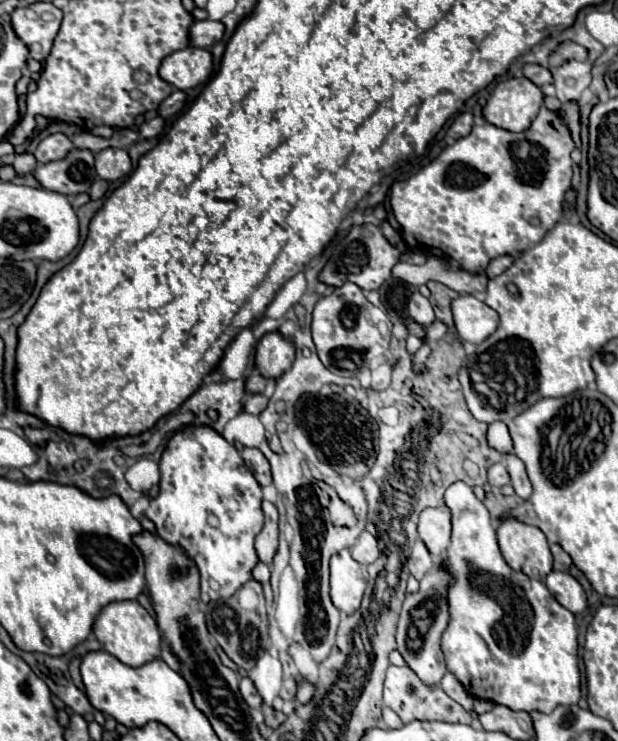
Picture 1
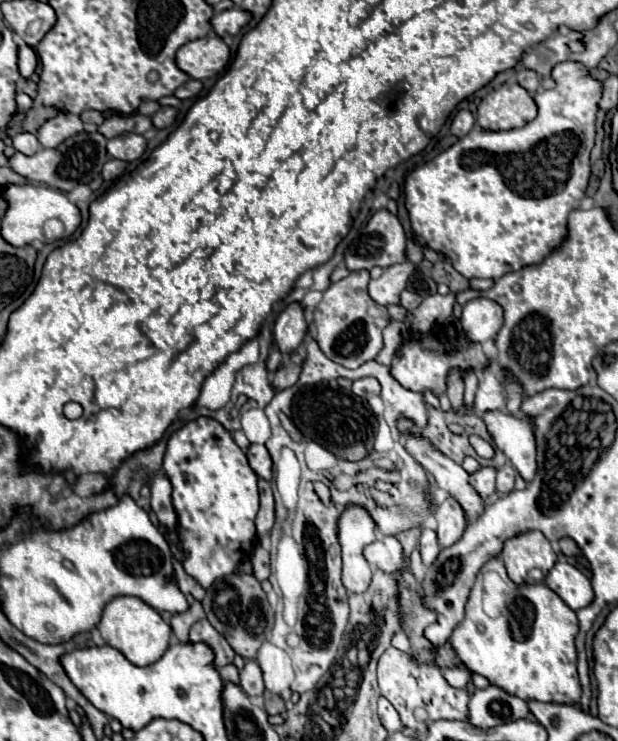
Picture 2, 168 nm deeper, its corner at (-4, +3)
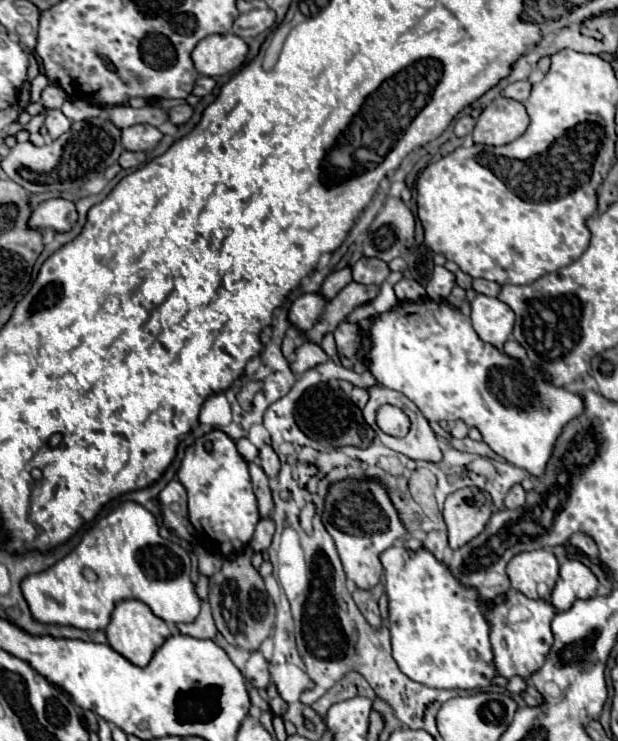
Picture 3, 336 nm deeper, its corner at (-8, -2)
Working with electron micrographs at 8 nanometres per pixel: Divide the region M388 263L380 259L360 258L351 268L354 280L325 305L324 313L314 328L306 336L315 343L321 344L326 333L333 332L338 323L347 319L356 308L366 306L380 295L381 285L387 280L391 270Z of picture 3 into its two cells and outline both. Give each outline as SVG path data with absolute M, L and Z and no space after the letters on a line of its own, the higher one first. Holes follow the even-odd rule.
M362 257L355 263L355 266L351 268L351 271L354 273L354 280L358 284L382 285L382 283L387 280L388 275L391 274L388 266L387 262L383 262L380 259L367 259Z
M353 280L325 305L324 313L320 315L314 328L307 332L307 338L320 345L326 333L332 333L338 323L347 319L347 316L356 311L356 308L374 301L380 295L380 290L379 284L364 285Z

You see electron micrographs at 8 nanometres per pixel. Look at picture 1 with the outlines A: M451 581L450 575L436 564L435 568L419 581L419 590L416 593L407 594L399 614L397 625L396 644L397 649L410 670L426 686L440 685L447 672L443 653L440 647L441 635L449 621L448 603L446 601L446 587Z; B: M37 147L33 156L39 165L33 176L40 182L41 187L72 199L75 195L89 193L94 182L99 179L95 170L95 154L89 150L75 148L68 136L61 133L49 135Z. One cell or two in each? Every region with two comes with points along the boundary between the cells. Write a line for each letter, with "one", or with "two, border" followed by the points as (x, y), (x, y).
A: one
B: two, border (74, 146), (61, 159), (39, 165)

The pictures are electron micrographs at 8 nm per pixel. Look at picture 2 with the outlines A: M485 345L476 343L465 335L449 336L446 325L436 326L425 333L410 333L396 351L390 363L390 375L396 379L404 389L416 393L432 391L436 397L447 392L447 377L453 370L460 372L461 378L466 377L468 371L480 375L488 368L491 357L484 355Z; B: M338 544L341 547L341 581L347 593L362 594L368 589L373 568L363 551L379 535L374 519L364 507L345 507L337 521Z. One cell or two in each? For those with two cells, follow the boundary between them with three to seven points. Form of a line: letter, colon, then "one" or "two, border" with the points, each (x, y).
A: one
B: one

